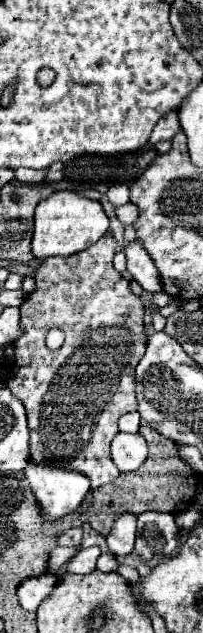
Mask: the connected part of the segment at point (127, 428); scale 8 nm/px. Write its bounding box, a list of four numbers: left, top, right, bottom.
[118,413,140,433]

